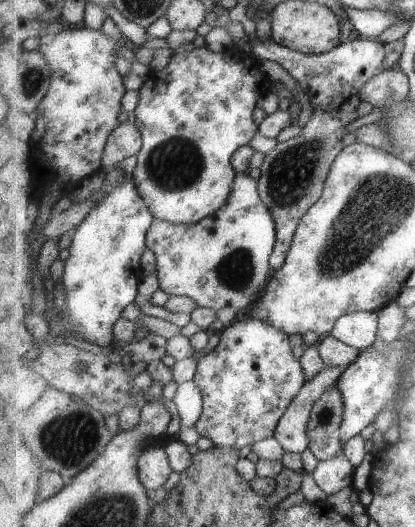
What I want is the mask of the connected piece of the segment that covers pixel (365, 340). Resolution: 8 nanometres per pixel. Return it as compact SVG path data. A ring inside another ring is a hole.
M357 311L341 316L335 323L331 335L361 351L373 346L378 330L378 311Z

